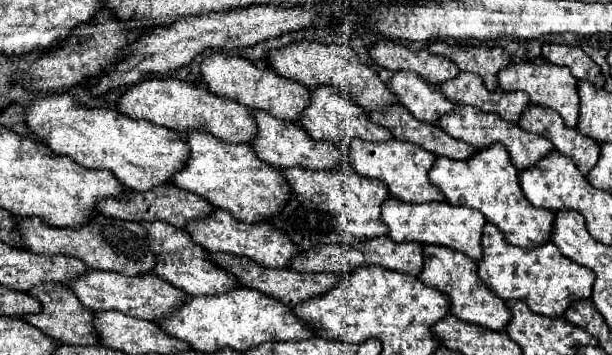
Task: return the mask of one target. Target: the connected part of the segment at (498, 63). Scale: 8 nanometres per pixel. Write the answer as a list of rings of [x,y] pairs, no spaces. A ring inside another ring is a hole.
[[[435,40],[429,50],[433,54],[443,54],[451,58],[461,72],[473,72],[479,74],[485,80],[485,86],[489,90],[497,90],[497,74],[503,70],[505,64],[511,64],[511,54],[503,50],[501,46],[485,48],[485,46],[467,46],[467,52],[461,46],[451,46],[443,40]]]

